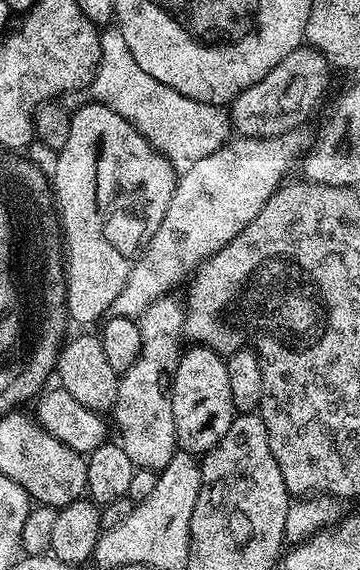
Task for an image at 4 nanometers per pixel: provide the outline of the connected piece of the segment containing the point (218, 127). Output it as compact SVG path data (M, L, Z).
M118 30L104 31L101 43L103 54L89 89L90 99L117 110L121 118L128 120L170 162L176 173L182 174L189 166L201 162L201 158L209 158L209 154L232 139L231 117L220 105L185 98L185 94L145 74L145 70L137 66L137 58L129 54L129 46L125 46L125 38Z

